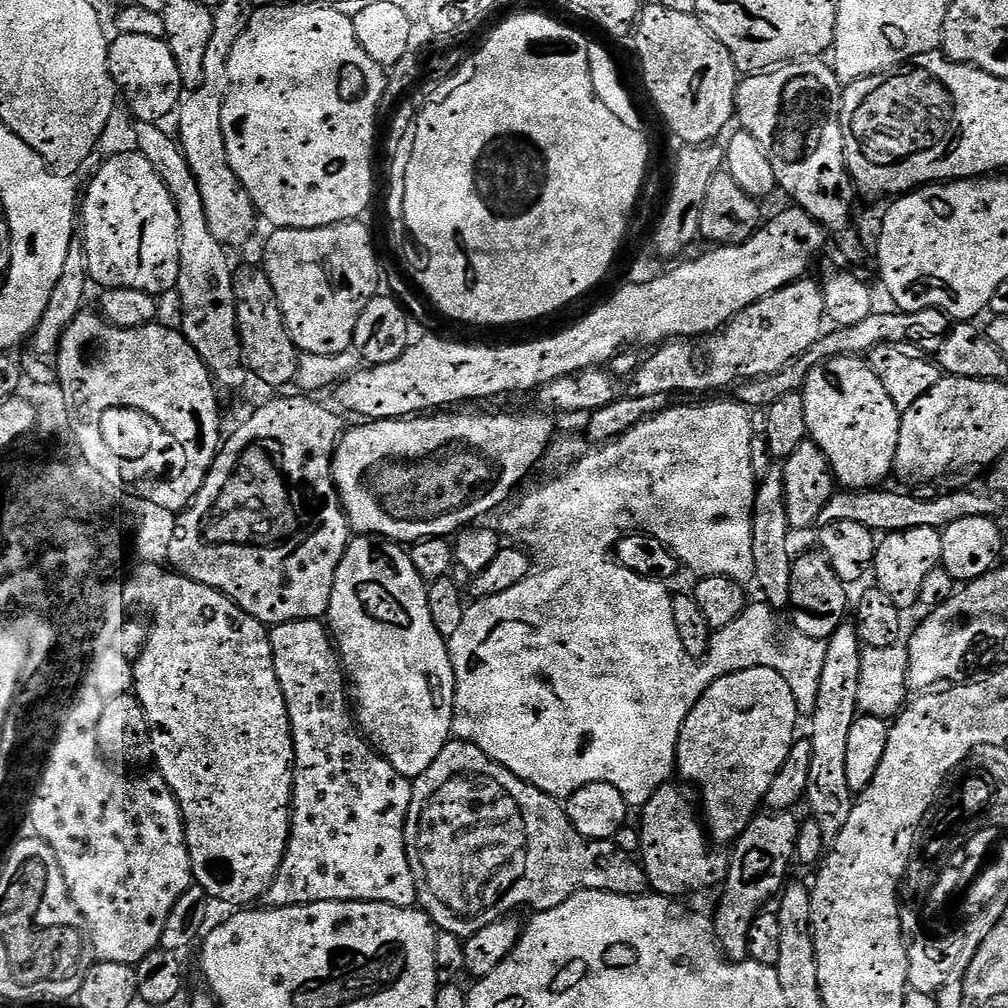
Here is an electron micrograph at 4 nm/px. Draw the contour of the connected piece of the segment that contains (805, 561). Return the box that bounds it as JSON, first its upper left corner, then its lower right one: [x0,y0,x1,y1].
[790,551,850,642]

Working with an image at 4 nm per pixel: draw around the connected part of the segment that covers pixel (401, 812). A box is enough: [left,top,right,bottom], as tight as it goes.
[263,620,418,908]

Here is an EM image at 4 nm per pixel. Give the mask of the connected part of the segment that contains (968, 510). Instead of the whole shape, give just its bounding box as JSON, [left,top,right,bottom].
[820,490,1002,534]

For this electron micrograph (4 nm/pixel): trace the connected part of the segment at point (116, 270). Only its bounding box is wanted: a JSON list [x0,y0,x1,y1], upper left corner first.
[82,151,180,294]

